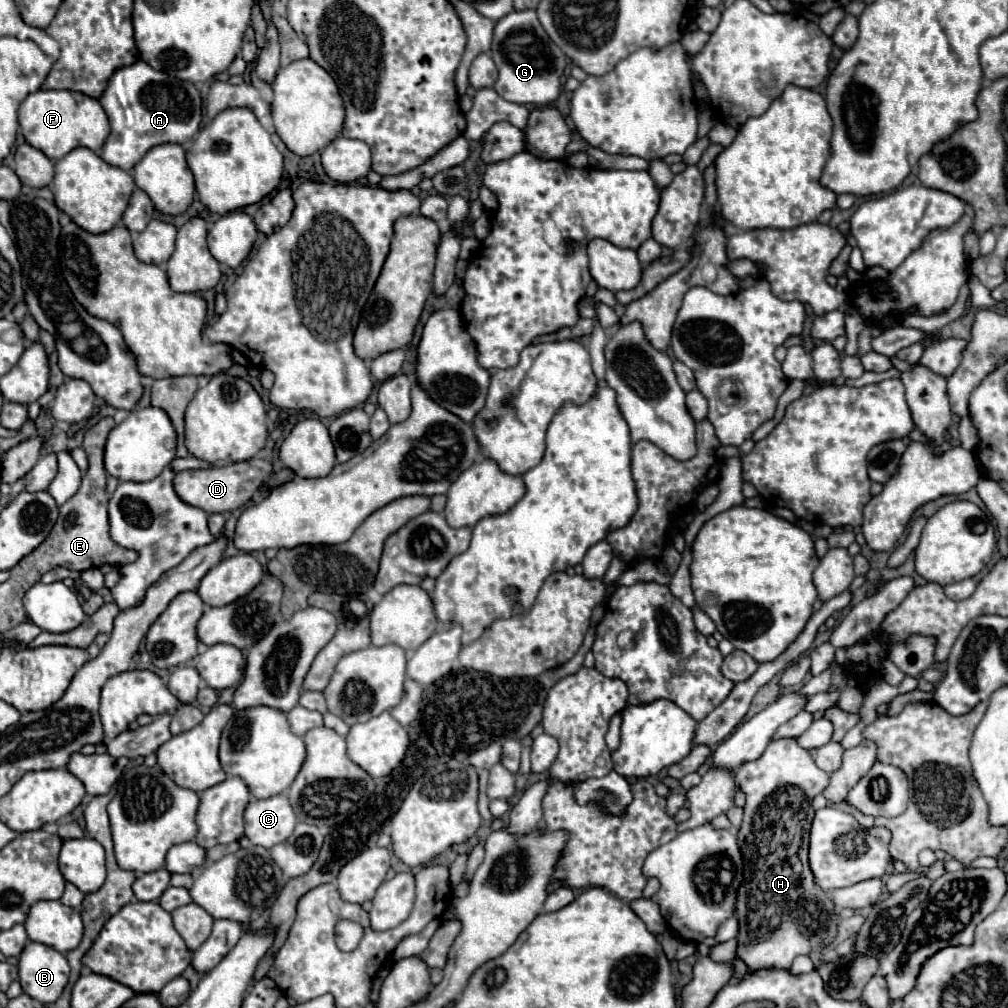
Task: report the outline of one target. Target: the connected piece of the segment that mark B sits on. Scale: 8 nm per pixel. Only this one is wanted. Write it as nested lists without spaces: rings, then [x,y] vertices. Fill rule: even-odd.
[[[29,943],[19,957],[19,981],[35,1001],[49,1005],[59,999],[67,981],[69,965],[63,953],[43,943]]]

